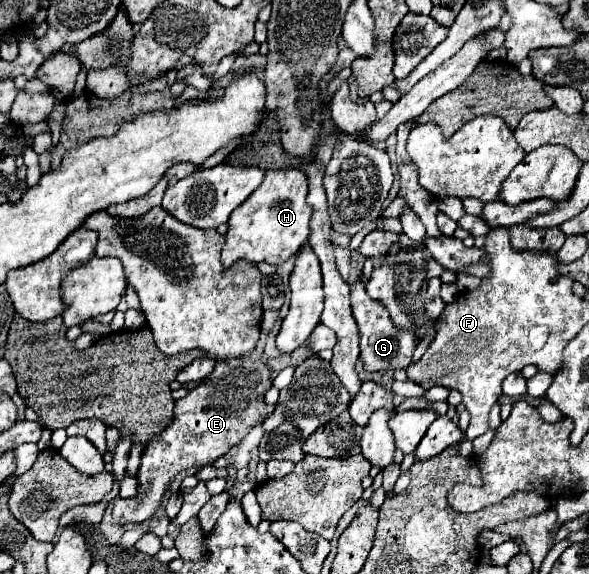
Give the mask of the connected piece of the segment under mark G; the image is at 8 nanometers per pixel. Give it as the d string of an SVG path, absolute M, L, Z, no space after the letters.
M359 277L355 283L349 285L351 287L351 305L353 305L353 317L359 325L359 333L361 333L361 361L365 365L367 371L395 371L395 369L407 369L411 363L411 355L417 347L417 331L403 331L397 329L391 323L391 317L387 313L387 309L379 303L373 301L367 291L365 291L365 283Z

